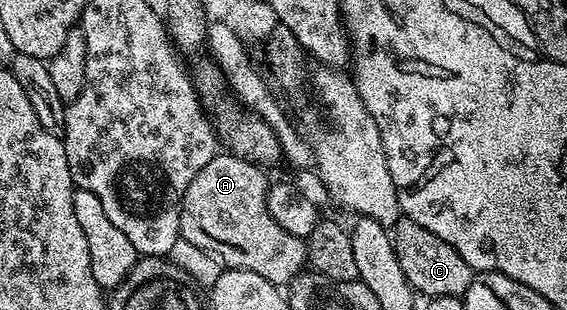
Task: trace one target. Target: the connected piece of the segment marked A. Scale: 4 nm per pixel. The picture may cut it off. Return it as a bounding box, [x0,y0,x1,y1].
[179,151,308,287]

